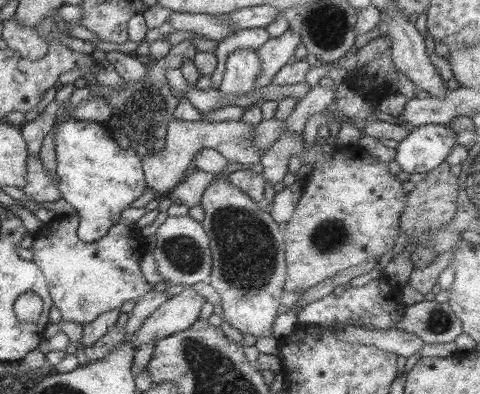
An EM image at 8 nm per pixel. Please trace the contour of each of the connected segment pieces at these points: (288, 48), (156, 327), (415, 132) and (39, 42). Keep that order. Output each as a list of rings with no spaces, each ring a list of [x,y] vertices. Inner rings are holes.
[[[288,29],[282,36],[270,37],[256,52],[261,58],[263,70],[254,83],[254,89],[272,84],[274,76],[288,64],[294,56],[294,50],[300,46],[301,36]]]
[[[184,288],[142,322],[132,338],[132,345],[137,350],[142,344],[154,344],[159,339],[190,328],[200,318],[202,306],[206,303],[207,300],[192,288]]]
[[[425,124],[411,128],[410,134],[398,143],[395,160],[404,172],[428,173],[438,168],[458,141],[457,132],[448,125]]]
[[[15,15],[3,22],[2,37],[16,54],[29,61],[38,61],[49,49],[49,44],[39,35],[36,28],[24,26],[15,20]]]

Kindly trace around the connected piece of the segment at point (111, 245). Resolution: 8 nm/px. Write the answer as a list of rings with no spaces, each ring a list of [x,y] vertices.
[[[66,215],[60,222],[51,222],[42,228],[40,236],[34,236],[33,259],[46,278],[51,300],[60,309],[62,322],[89,324],[100,314],[120,308],[125,302],[138,302],[148,290],[161,291],[164,284],[151,286],[145,280],[140,258],[147,246],[138,229],[116,223],[106,236],[95,241],[78,238],[79,216]]]

